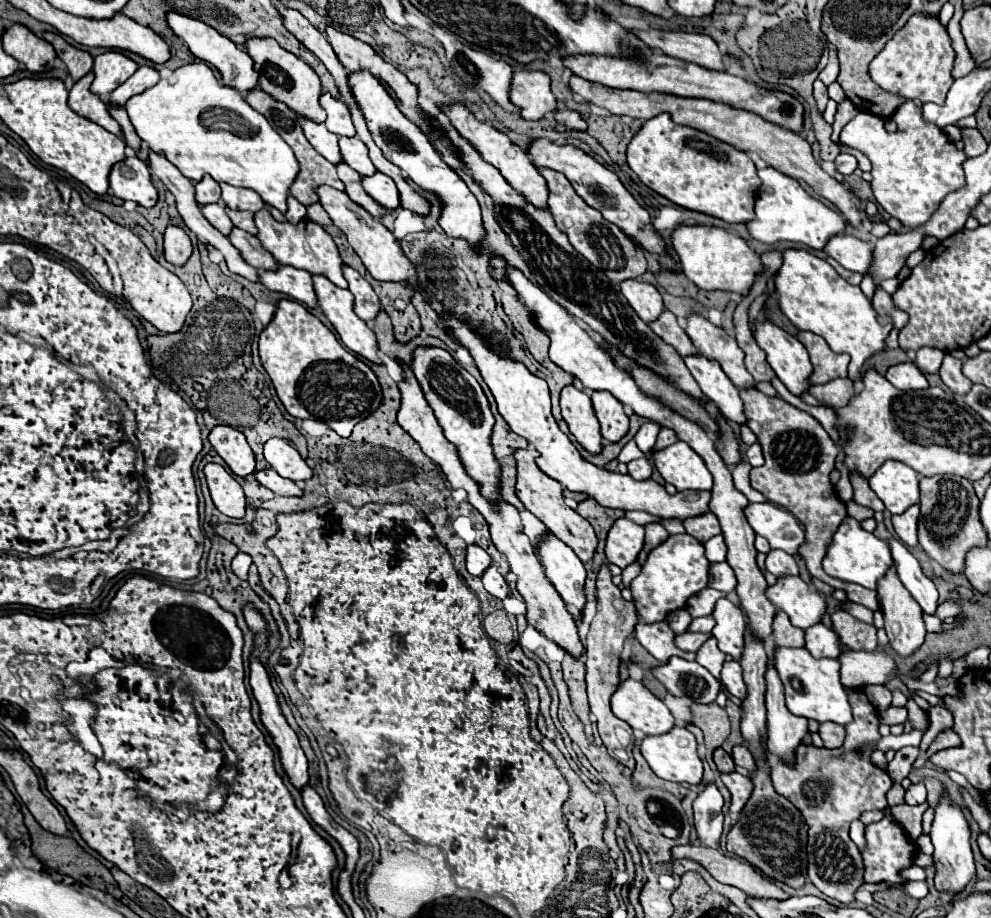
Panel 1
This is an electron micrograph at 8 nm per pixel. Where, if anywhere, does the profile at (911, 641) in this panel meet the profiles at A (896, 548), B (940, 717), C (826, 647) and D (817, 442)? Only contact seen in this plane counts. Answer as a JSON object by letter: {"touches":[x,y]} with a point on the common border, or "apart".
{"A":{"touches":[908,590]},"B":"apart","C":"apart","D":{"touches":[878,599]}}

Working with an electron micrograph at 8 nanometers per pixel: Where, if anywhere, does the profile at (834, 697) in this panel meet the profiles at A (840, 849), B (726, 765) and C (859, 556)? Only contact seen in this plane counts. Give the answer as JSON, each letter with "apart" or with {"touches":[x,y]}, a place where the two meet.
{"A":{"touches":[850,708]},"B":"apart","C":"apart"}

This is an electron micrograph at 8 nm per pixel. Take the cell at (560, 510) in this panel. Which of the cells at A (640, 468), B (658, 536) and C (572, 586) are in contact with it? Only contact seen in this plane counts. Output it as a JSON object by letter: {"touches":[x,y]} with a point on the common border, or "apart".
{"A":"apart","B":"apart","C":{"touches":[566,544]}}

